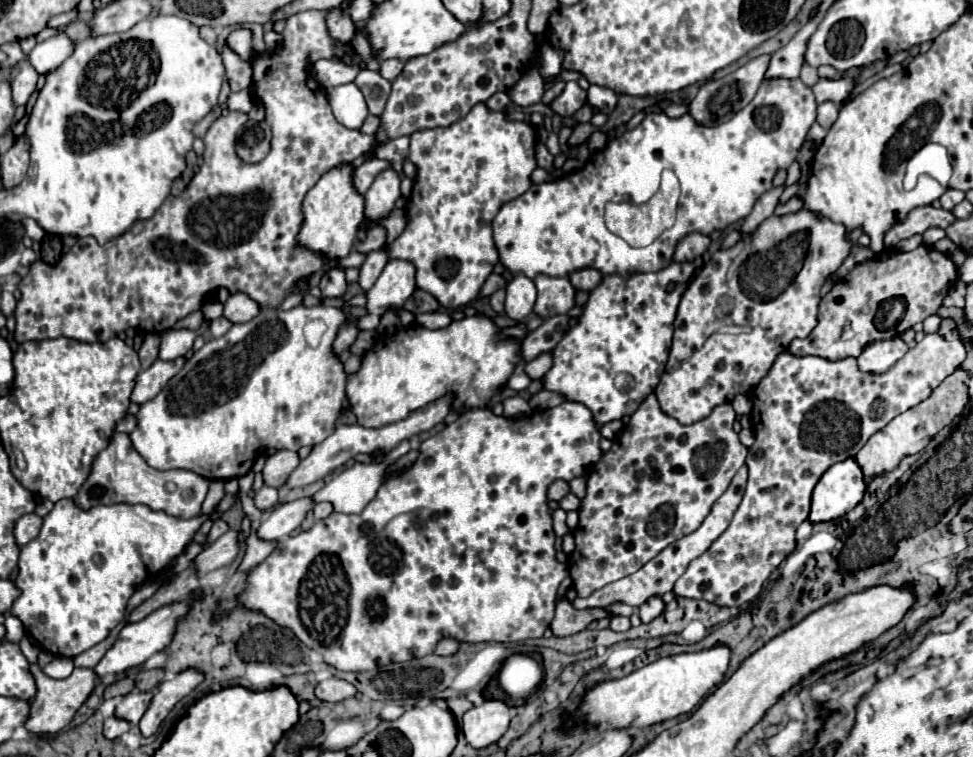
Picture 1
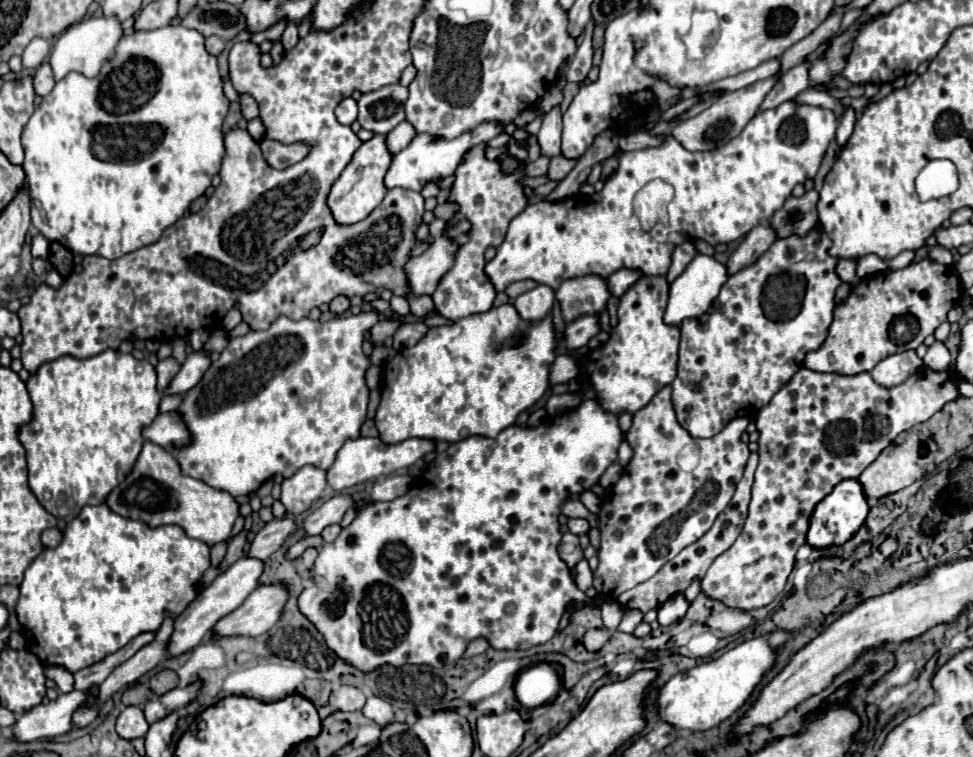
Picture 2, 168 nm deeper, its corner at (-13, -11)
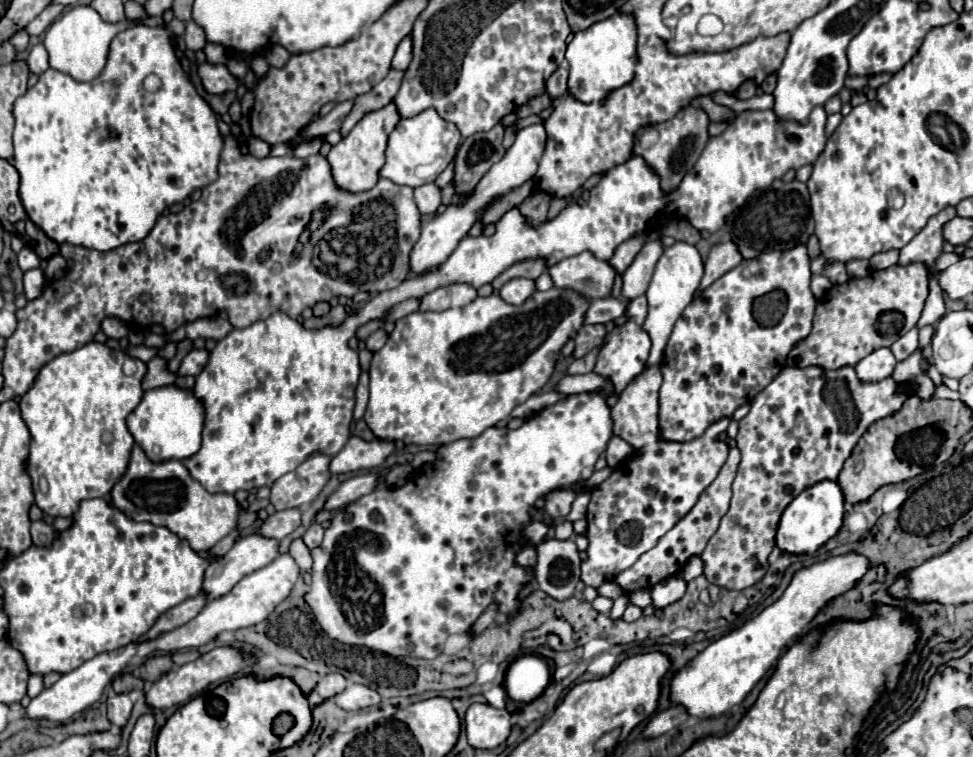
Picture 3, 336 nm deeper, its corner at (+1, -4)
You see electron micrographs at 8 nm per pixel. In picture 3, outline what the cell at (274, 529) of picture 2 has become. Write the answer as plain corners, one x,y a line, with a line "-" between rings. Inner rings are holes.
290,508
290,510
274,512
272,516
268,516
268,518
262,522
262,526
258,528
258,534
264,536
264,538
282,540
282,538
288,536
298,524
300,524
300,510
298,510
298,508

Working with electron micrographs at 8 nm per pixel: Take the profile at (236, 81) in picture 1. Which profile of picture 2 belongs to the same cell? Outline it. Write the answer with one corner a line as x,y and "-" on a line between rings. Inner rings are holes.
242,95
240,97
240,105
242,105
242,115
244,115
244,119
254,119
254,117
258,117
258,103
250,97
250,95

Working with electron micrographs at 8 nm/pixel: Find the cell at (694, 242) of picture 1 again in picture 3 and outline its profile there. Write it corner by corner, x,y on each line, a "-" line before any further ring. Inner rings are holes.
660,238
650,240
650,244
646,244
646,248
642,248
642,252
638,252
634,262
622,274
622,280
624,280
622,294
626,298
642,296
646,292
646,288
652,280
652,272
656,268
656,262
660,260
662,252
664,252
664,244

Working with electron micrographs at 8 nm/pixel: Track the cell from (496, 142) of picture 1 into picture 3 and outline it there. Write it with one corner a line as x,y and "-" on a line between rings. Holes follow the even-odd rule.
448,284
420,298
420,312
442,312
454,306
466,306
476,298
476,288
470,284

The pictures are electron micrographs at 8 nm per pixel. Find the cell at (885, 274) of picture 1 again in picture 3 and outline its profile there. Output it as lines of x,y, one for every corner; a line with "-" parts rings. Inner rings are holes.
914,262
908,266
896,264
886,270
872,270
866,278
850,278
840,286
832,286
816,306
812,332
790,350
786,364
836,370
856,366
876,348
892,346
916,326
930,292
928,284
930,272
926,264

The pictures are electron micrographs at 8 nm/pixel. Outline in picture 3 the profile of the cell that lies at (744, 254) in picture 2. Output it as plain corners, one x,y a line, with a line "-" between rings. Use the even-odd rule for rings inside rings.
732,240
722,242
722,244
716,244
710,250
708,258
706,258
704,278
702,278
702,284
700,284
700,288
698,288
696,294
700,294
706,286
710,286
714,280
718,280
728,270
736,268
740,262
742,262
742,254
738,252
738,248
734,248
734,242

